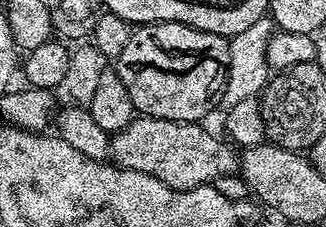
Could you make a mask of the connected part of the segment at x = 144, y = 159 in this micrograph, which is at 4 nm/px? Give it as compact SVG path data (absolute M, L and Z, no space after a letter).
M144 115L134 116L123 131L112 134L109 142L109 154L112 164L119 169L130 169L151 175L159 179L159 183L167 183L172 189L194 189L200 185L212 185L220 182L220 177L229 177L238 172L239 153L228 140L216 137L205 130L206 126L191 121L168 121L167 119L155 119Z

